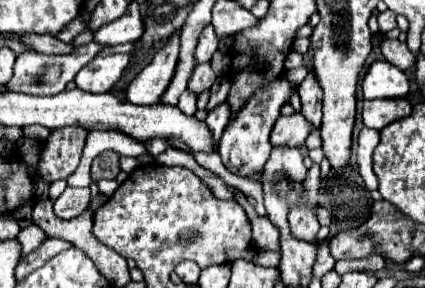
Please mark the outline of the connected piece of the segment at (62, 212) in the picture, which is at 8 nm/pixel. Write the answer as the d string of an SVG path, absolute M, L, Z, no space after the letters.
M66 188L54 202L54 214L62 220L72 220L88 208L90 198L90 188Z

